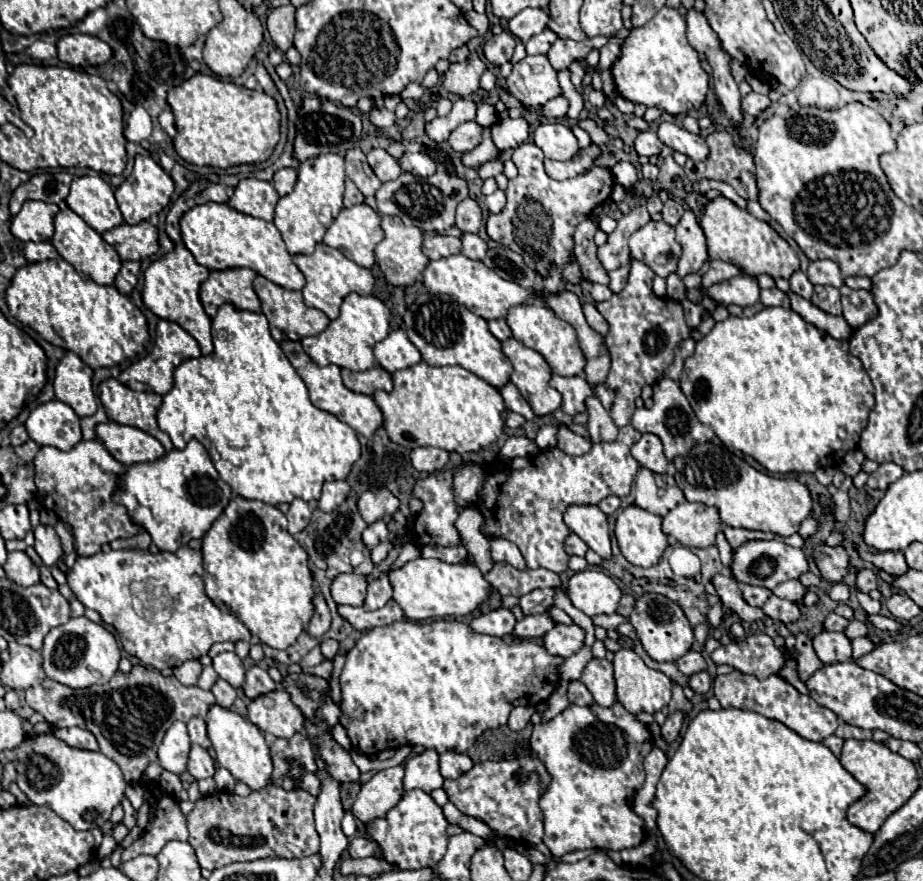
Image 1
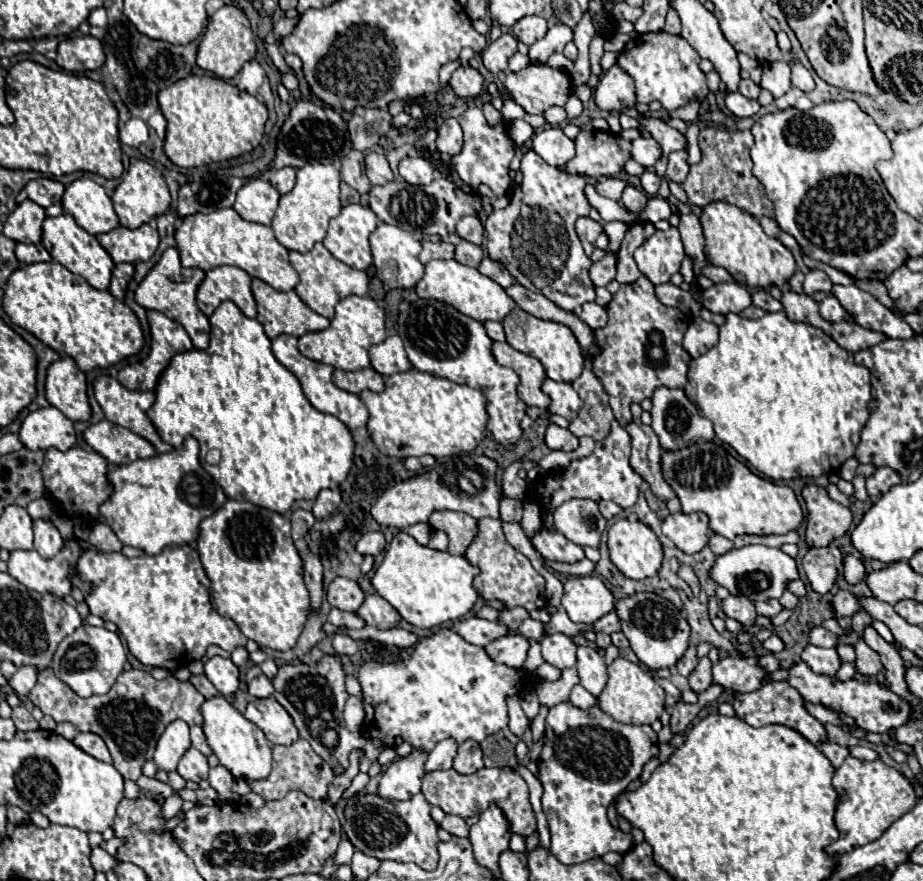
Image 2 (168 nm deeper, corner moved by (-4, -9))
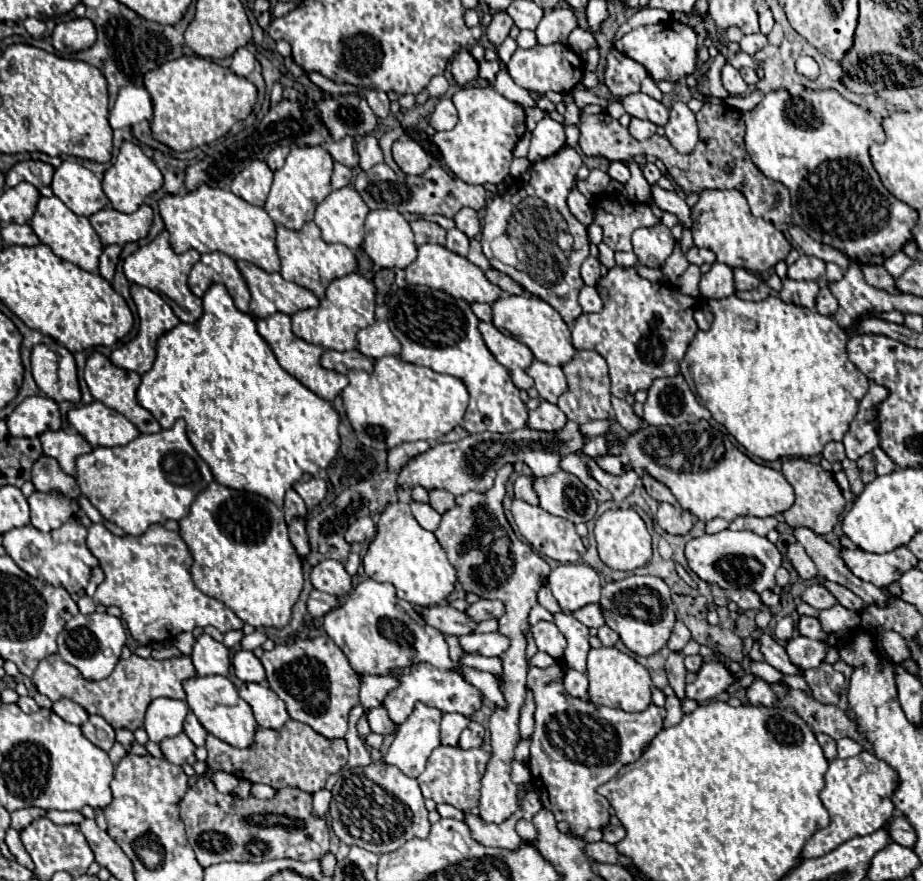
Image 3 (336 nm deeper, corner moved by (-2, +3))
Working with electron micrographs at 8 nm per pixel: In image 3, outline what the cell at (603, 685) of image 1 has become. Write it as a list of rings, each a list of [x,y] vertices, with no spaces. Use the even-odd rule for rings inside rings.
[[[564,612],[554,614],[554,624],[566,636],[566,642],[568,642],[566,652],[564,652],[566,664],[578,672],[584,672],[586,670],[586,654],[590,650],[588,628],[582,622],[578,622],[572,614],[564,614]]]

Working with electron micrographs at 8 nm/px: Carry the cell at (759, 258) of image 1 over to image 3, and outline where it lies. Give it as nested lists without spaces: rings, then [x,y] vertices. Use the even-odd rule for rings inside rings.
[[[702,190],[700,200],[692,206],[692,234],[698,248],[708,248],[716,254],[716,262],[752,272],[774,268],[792,248],[772,222],[752,216],[746,198],[738,190]]]

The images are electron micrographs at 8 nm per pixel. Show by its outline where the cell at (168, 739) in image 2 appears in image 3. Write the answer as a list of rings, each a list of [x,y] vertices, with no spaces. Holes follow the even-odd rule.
[[[156,698],[150,702],[144,718],[144,730],[152,742],[176,736],[182,732],[182,722],[188,714],[188,704],[172,698]]]

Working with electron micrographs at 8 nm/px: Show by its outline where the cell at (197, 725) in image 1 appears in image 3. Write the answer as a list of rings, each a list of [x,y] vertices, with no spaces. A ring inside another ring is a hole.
[[[188,712],[186,720],[184,720],[184,732],[196,746],[204,746],[204,740],[206,740],[208,732],[204,730],[204,726],[198,722],[198,718],[192,712]]]

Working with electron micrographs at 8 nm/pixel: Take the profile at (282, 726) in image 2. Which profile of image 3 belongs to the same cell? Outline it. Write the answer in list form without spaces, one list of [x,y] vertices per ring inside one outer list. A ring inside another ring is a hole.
[[[246,682],[240,686],[238,694],[252,706],[254,718],[262,728],[282,728],[282,724],[290,718],[282,700],[278,700],[278,696],[262,684]]]

